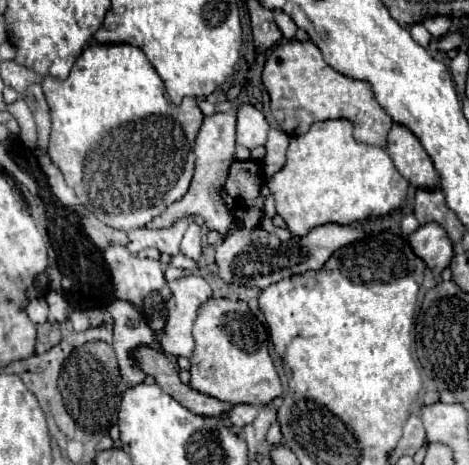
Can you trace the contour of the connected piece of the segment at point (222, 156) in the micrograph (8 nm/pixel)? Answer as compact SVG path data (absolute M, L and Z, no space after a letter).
M217 113L213 117L205 117L203 127L197 135L195 143L195 175L191 179L191 187L185 193L183 199L179 199L175 205L169 205L159 217L155 217L151 223L147 223L147 229L163 229L167 225L173 225L175 221L189 217L189 215L201 215L205 225L209 229L219 231L221 235L229 229L231 215L227 213L227 207L221 199L221 187L227 179L227 169L231 167L231 161L237 161L235 157L235 115L233 113Z

